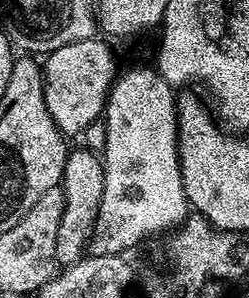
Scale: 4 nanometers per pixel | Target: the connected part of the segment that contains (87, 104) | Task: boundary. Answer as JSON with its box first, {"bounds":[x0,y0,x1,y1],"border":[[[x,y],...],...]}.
{"bounds":[44,36,120,135],"border":[[[95,36],[80,40],[76,44],[64,44],[44,58],[44,77],[46,80],[46,103],[52,120],[62,130],[63,135],[81,135],[88,124],[99,121],[106,108],[106,95],[116,81],[120,67],[114,63],[111,43]]]}

